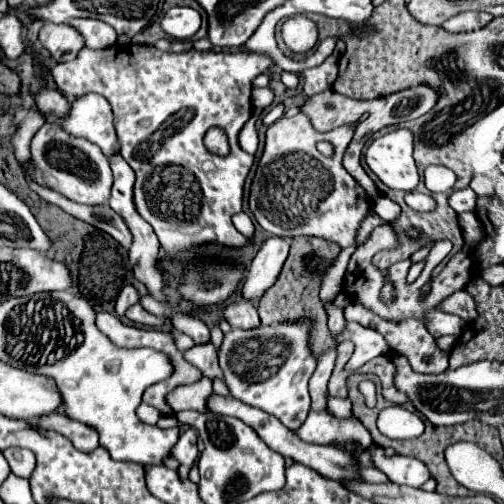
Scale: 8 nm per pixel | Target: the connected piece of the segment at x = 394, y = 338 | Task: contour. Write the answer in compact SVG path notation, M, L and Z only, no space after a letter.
M347 304L343 308L343 314L345 314L345 320L347 322L357 322L361 326L367 326L367 328L373 328L377 330L389 344L391 350L395 350L397 354L403 354L407 356L411 368L419 374L439 374L439 372L445 372L449 368L449 354L442 352L437 344L435 344L435 338L427 332L427 328L423 328L423 322L419 320L403 320L403 322L387 322L387 320L381 320L379 316L367 312L367 308L363 308L361 304Z

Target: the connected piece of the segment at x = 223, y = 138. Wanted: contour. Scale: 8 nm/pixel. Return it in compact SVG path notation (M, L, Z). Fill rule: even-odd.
M217 126L209 128L203 142L211 154L217 154L217 156L229 154L229 140L227 140L227 134L223 128L217 128Z

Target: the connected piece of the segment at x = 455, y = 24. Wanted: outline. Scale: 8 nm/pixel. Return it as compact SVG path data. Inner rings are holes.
M459 12L457 16L451 16L449 20L445 20L443 28L447 32L471 32L471 30L483 28L491 20L493 16L487 12Z

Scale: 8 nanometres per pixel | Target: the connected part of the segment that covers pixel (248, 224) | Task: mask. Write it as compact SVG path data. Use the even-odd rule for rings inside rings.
M239 212L239 214L235 214L233 216L233 224L235 224L235 228L243 234L243 236L253 236L253 222L251 222L251 218L245 214L245 212Z

